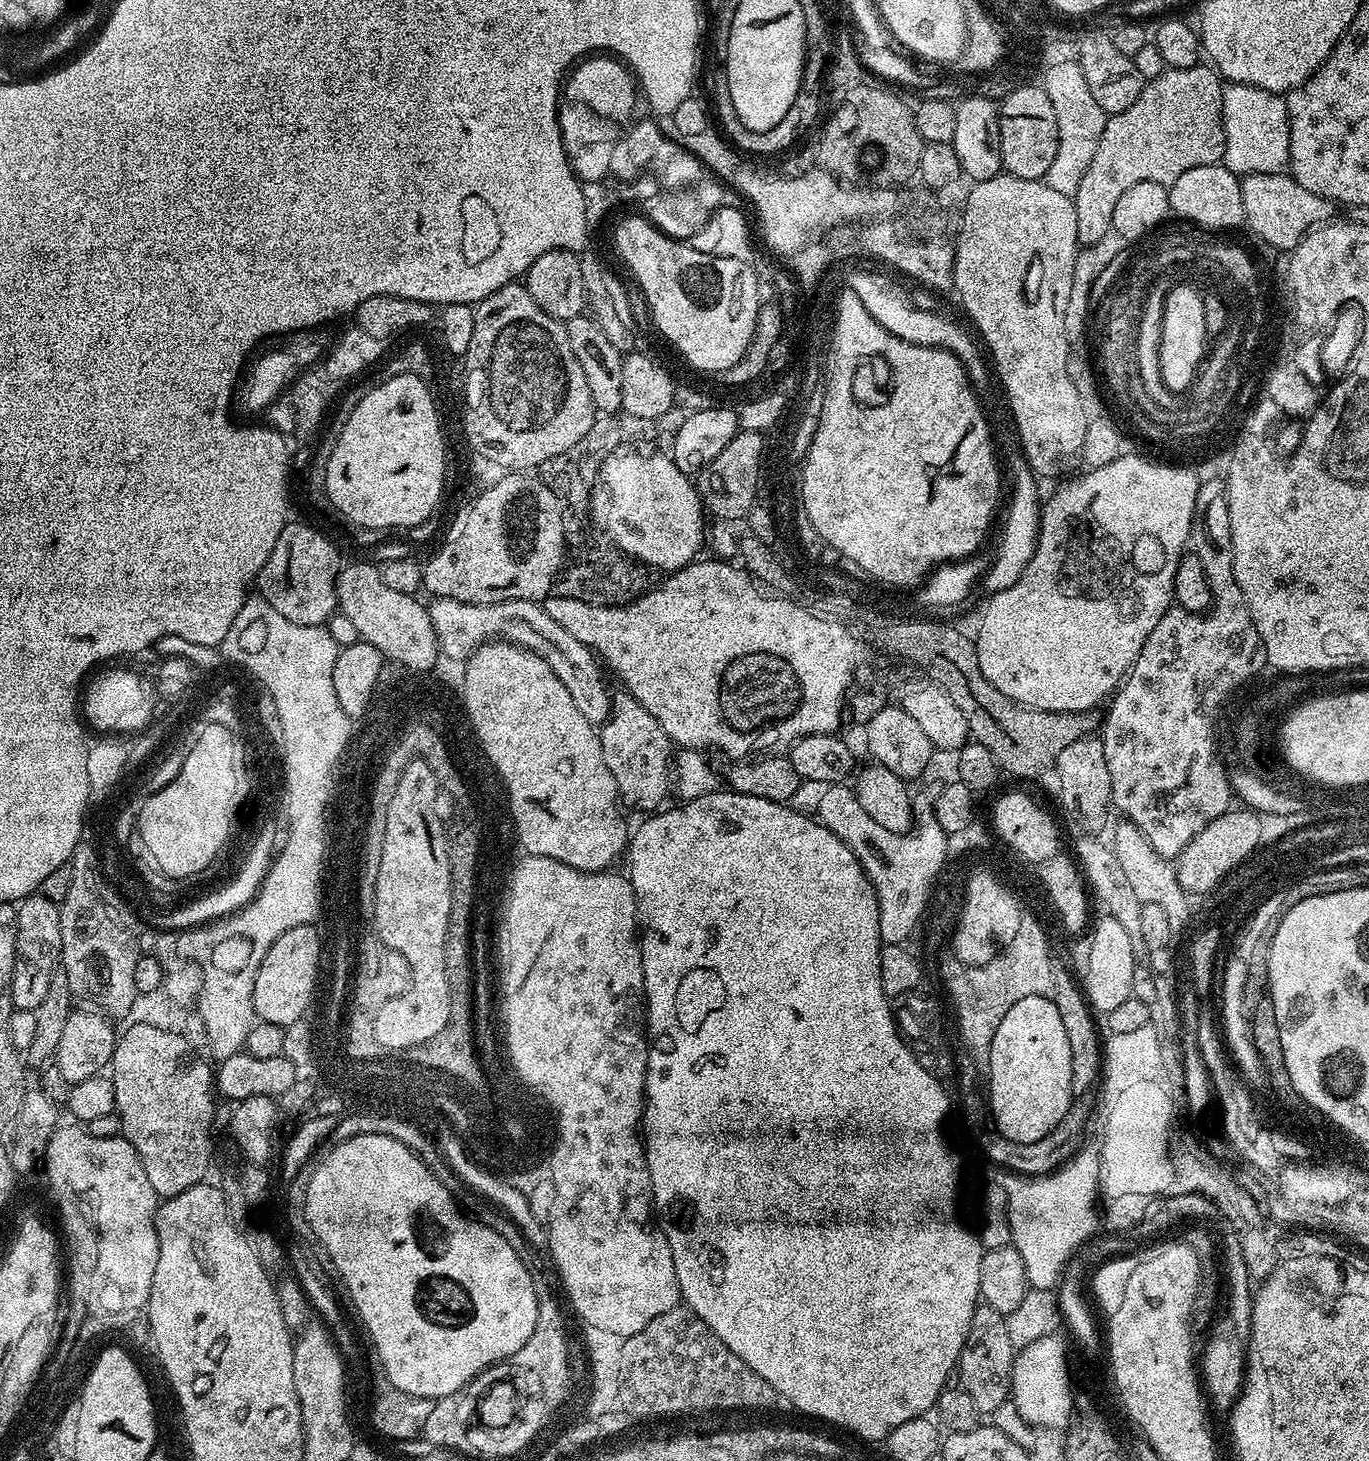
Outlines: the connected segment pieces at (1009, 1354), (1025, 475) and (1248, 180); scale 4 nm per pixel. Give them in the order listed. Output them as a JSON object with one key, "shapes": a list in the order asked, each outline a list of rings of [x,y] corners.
{"shapes":[[[[977,1305],[974,1318],[971,1319],[970,1334],[963,1346],[957,1364],[959,1387],[964,1388],[978,1406],[982,1414],[990,1414],[1011,1395],[1010,1378],[1016,1349],[1008,1337],[1005,1317],[992,1307]]],[[[1017,458],[1012,464],[1012,476],[1016,479],[1016,493],[1012,496],[1012,505],[1008,508],[1008,517],[1004,520],[1004,533],[1000,536],[1000,549],[996,552],[996,561],[989,565],[982,580],[985,593],[994,593],[1006,590],[1018,582],[1022,570],[1030,562],[1036,552],[1036,537],[1040,535],[1040,513],[1042,511],[1041,497],[1036,497],[1036,484],[1032,467],[1023,458]]],[[[1284,172],[1250,174],[1241,179],[1240,189],[1247,227],[1252,227],[1253,234],[1261,236],[1272,248],[1297,248],[1313,228],[1329,223],[1335,217],[1332,215],[1338,211],[1333,201],[1318,194],[1310,194],[1306,186],[1302,186],[1291,174]]]]}

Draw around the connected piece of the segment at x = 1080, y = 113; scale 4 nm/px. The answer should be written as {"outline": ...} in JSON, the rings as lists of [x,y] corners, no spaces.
{"outline":[[[1054,64],[1045,67],[1042,86],[1050,98],[1051,106],[1054,107],[1055,118],[1058,121],[1058,151],[1053,165],[1047,171],[1045,183],[1058,194],[1066,194],[1075,197],[1078,184],[1082,180],[1082,174],[1090,164],[1094,151],[1098,148],[1098,141],[1105,129],[1107,113],[1094,104],[1093,96],[1086,90],[1083,73],[1081,69],[1072,64]]]}

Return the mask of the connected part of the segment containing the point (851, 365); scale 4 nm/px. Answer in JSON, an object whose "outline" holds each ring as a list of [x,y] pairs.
{"outline":[[[847,290],[841,291],[840,297],[835,297],[835,308],[842,310],[842,330],[838,331],[836,338],[836,345],[838,350],[836,351],[836,373],[834,373],[834,382],[830,385],[830,390],[826,393],[826,402],[822,406],[821,420],[818,422],[817,432],[814,434],[812,447],[812,464],[804,464],[803,466],[803,480],[801,482],[802,498],[805,502],[806,514],[809,515],[810,522],[813,523],[814,530],[820,535],[821,541],[825,544],[829,544],[834,550],[838,550],[848,560],[853,560],[862,569],[866,570],[866,573],[873,575],[876,579],[881,579],[884,583],[890,583],[896,586],[897,589],[905,590],[911,589],[913,586],[919,585],[924,577],[940,565],[945,565],[949,562],[955,562],[962,560],[973,555],[972,552],[980,543],[984,540],[984,535],[988,532],[988,527],[992,524],[992,515],[996,512],[996,503],[1000,500],[1000,472],[996,469],[996,456],[992,453],[992,436],[988,433],[990,428],[989,417],[986,415],[984,408],[981,405],[981,401],[978,396],[972,393],[973,385],[970,383],[968,373],[964,370],[961,357],[958,355],[951,356],[950,353],[944,352],[943,347],[929,346],[926,344],[911,344],[908,340],[898,338],[894,334],[890,334],[890,330],[881,328],[879,324],[875,323],[872,319],[872,315],[867,312],[862,306],[862,302],[856,300],[856,296]]]}

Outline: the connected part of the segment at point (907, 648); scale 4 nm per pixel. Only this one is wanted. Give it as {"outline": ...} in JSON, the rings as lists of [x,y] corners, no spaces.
{"outline":[[[931,625],[895,627],[887,631],[882,641],[890,649],[918,660],[935,677],[933,683],[950,694],[954,706],[966,717],[971,739],[986,746],[994,754],[997,764],[1012,776],[1040,776],[1053,767],[1058,754],[1078,739],[1091,737],[1098,728],[1095,711],[1088,712],[1043,712],[1027,708],[994,690],[982,674],[978,661],[973,657],[971,644],[947,628]]]}

